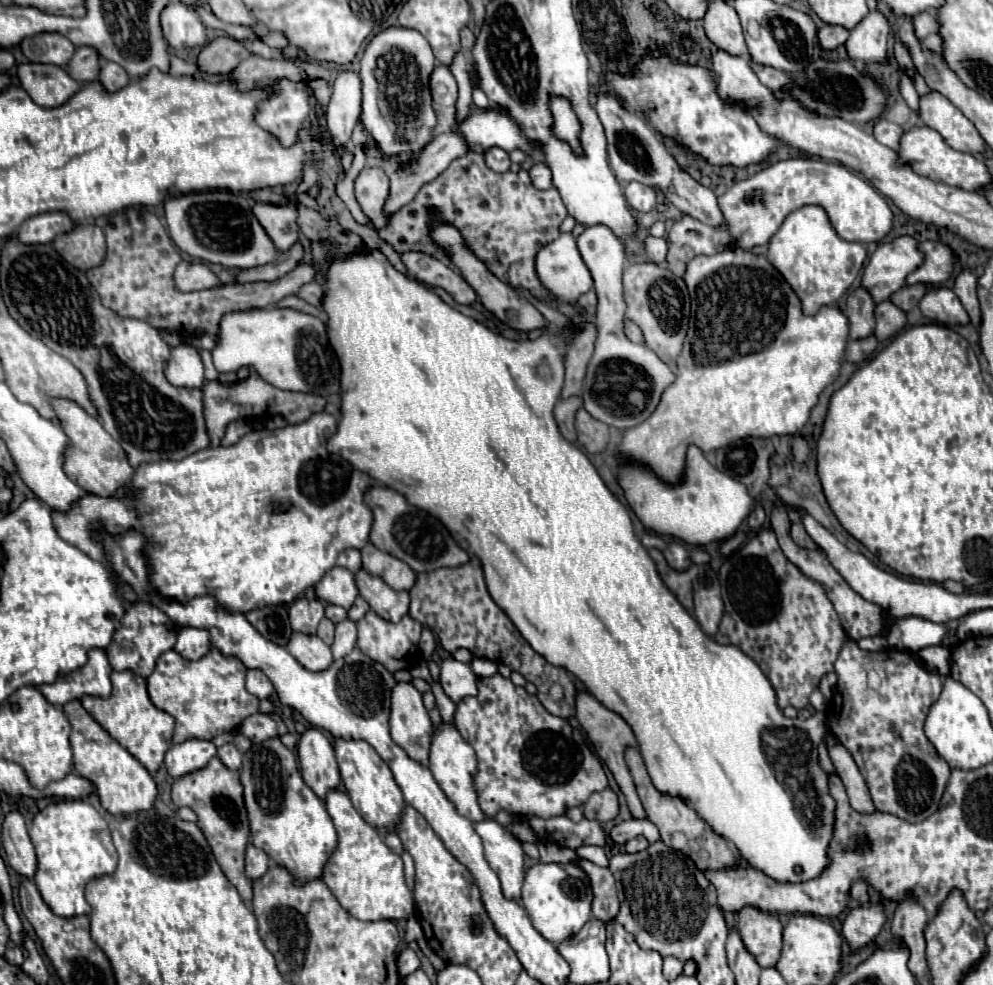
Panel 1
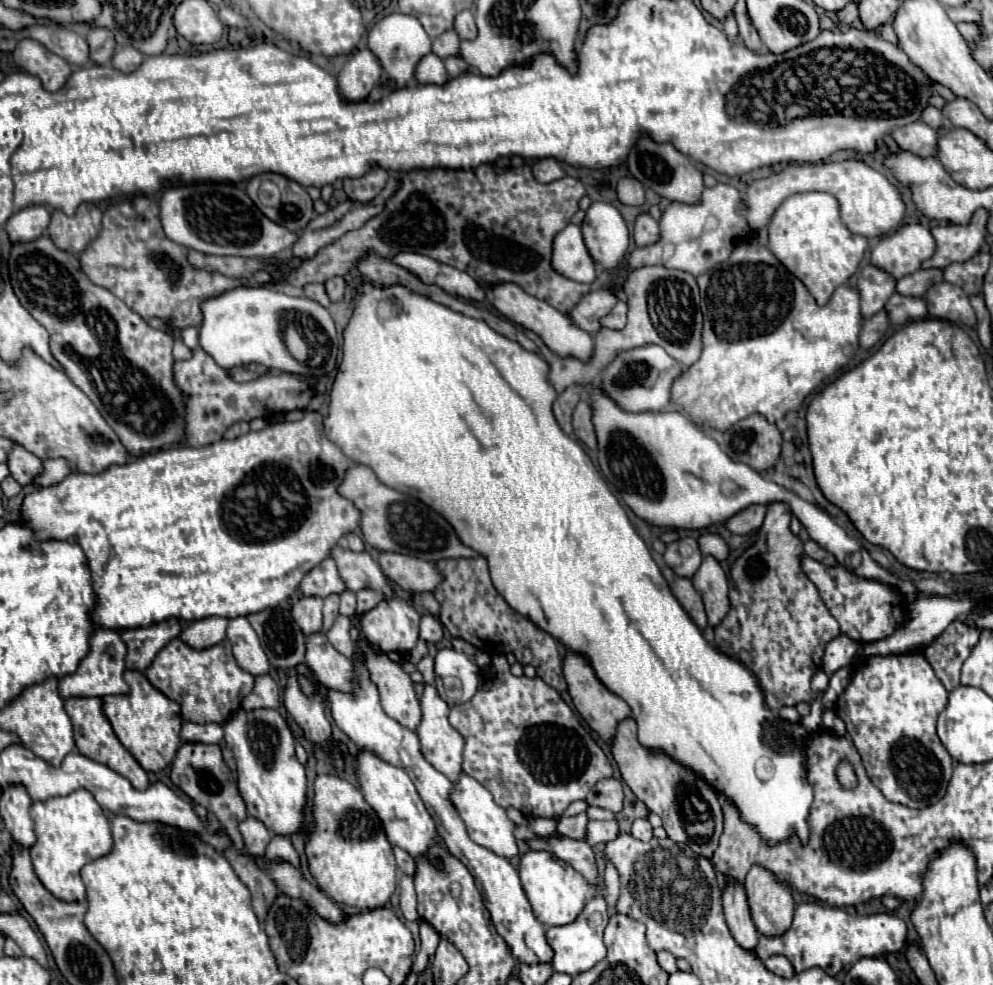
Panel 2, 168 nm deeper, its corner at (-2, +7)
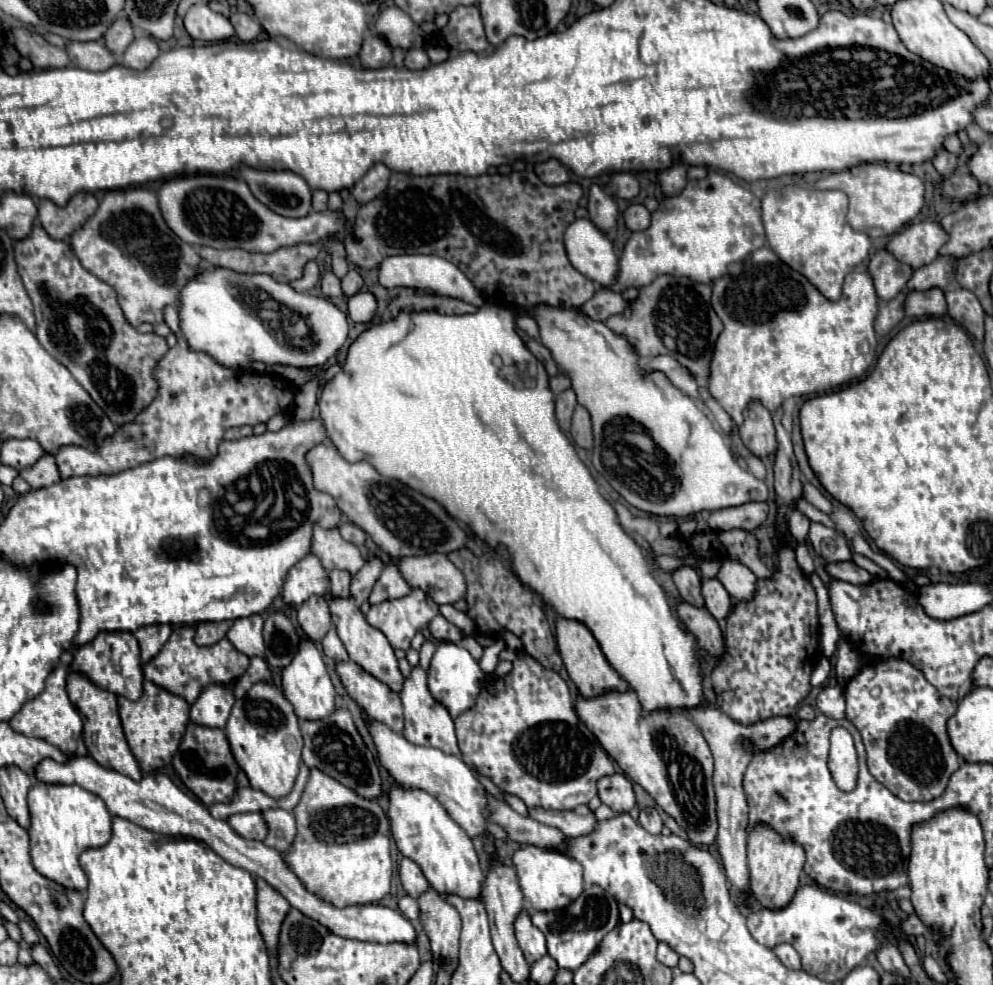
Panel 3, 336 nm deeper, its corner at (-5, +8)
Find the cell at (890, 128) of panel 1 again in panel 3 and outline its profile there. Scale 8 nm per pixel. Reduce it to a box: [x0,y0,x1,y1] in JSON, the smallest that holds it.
[933,151,957,177]

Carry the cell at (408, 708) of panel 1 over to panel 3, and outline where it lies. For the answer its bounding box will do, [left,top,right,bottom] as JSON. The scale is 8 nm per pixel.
[323,591,403,691]

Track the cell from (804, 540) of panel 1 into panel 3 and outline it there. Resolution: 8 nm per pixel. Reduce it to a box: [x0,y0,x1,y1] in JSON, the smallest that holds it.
[827,561,873,585]

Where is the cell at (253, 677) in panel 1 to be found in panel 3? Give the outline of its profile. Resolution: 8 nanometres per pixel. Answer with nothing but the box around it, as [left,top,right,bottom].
[227,615,265,657]

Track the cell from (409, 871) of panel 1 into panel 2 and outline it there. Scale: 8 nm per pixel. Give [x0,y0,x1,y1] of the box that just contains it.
[400,874,420,922]

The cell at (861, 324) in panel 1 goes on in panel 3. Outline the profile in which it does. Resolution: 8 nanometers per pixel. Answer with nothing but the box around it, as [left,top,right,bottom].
[869,249,913,301]

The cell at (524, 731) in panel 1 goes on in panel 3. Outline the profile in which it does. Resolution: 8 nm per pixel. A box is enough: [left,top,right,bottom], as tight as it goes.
[455,653,613,811]

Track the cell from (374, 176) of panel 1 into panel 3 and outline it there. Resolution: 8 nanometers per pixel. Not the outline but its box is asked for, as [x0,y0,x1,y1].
[351,163,391,203]

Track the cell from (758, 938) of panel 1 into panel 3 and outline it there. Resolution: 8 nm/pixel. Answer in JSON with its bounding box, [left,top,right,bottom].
[747,823,805,909]

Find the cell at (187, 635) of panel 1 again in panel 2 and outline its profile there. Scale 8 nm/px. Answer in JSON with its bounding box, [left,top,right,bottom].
[180,616,228,650]

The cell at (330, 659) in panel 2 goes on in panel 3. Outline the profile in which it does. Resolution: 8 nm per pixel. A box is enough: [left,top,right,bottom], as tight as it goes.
[337,663,403,733]

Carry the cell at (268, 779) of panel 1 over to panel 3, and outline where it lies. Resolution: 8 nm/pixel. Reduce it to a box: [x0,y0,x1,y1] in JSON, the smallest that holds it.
[225,681,303,797]

